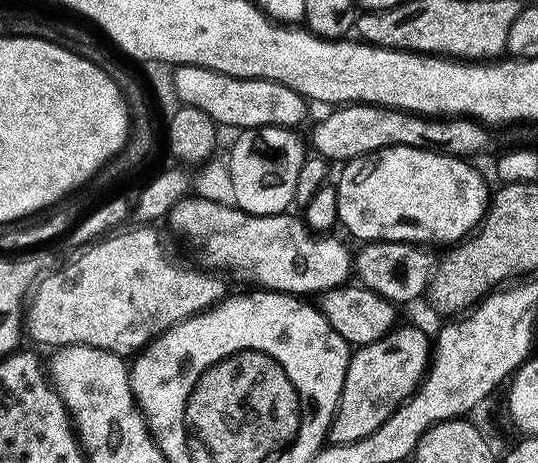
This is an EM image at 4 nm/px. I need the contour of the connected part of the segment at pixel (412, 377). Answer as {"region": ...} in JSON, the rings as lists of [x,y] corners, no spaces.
{"region":[[[411,326],[398,327],[377,343],[356,349],[350,357],[344,394],[329,429],[328,441],[336,446],[357,443],[381,429],[419,389],[432,357],[432,337]]]}

